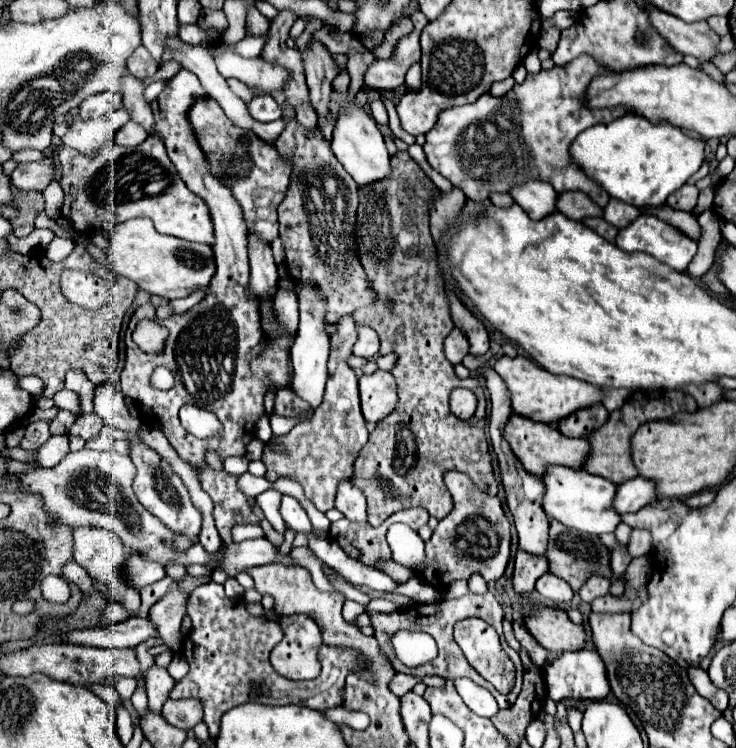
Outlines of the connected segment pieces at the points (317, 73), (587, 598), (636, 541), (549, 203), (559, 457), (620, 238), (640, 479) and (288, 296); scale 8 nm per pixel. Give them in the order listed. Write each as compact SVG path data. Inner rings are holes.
M312 42L310 52L304 54L304 64L306 64L306 82L312 98L312 106L318 114L318 120L328 116L328 104L330 104L330 94L332 94L332 80L338 76L334 66L334 60L330 58L326 46L320 42Z
M590 576L590 580L580 588L578 594L580 594L580 598L584 602L590 604L594 598L606 596L608 590L610 590L610 580L608 578L604 578L604 576Z
M632 528L632 534L630 534L630 542L628 542L628 550L630 554L636 558L636 556L644 556L648 554L652 548L652 540L648 538L648 532L646 530L640 530L640 528Z
M528 180L520 186L512 186L510 194L532 220L544 220L544 216L550 216L556 210L558 192L548 182Z
M514 414L506 424L506 440L510 442L516 458L524 464L524 468L530 474L536 474L540 478L544 476L544 468L556 466L556 464L568 466L568 468L582 468L590 452L588 438L568 438L554 424L540 424L518 414Z
M640 214L634 222L620 228L616 236L616 246L624 252L646 252L678 272L684 272L688 268L690 260L696 256L696 250L698 250L696 242L690 240L686 234L682 234L678 228L666 224L664 220L656 216L648 216L648 214Z
M636 476L636 478L618 486L618 492L614 498L614 508L620 514L636 512L656 498L658 498L656 496L656 482L648 480L644 476Z
M280 288L274 298L274 310L276 310L280 322L286 326L286 330L290 334L296 334L296 328L298 328L298 300L296 300L296 296L292 292Z

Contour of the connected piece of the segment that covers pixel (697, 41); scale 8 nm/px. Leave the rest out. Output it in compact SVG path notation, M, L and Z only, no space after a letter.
M646 6L646 12L650 14L652 26L668 40L668 44L678 50L680 54L690 54L698 58L700 64L710 62L718 50L720 36L708 28L706 22L684 22L672 14L666 14L654 6Z

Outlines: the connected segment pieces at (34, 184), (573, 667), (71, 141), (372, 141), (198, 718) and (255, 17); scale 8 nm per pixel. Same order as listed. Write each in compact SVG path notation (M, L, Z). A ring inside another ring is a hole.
M42 158L30 164L18 164L12 172L12 186L22 192L44 192L44 188L54 178L54 164L50 158Z
M578 650L564 652L554 662L544 664L544 678L548 686L548 698L554 702L572 698L572 700L604 700L610 694L608 676L604 672L604 662L596 650Z
M124 108L108 112L102 118L80 120L80 122L76 120L62 138L62 142L64 146L70 146L84 156L96 156L96 152L100 152L104 144L114 142L116 130L120 130L128 120L130 116Z
M334 92L332 100L344 106L344 114L340 116L334 128L334 134L332 134L332 152L342 162L346 172L356 180L358 186L366 186L366 184L374 184L376 180L384 180L384 176L388 176L392 168L390 168L390 154L386 150L378 124L374 122L372 116L364 112L364 108L358 108L352 98L340 96Z
M184 698L184 700L166 700L162 708L162 716L168 724L192 730L198 722L202 722L202 702L196 698Z
M250 8L246 18L246 32L252 36L266 36L268 28L270 28L270 20L264 18L256 8Z

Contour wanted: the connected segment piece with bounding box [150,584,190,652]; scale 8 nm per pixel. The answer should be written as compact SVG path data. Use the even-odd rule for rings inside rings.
M172 584L170 590L150 608L150 620L156 624L158 636L172 652L178 652L182 648L180 624L182 616L186 614L188 598L190 596L180 590L178 584Z

